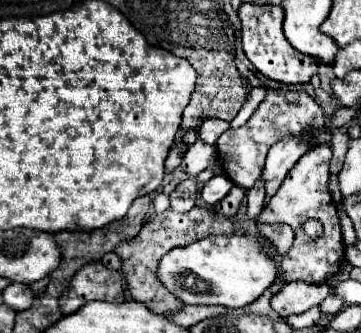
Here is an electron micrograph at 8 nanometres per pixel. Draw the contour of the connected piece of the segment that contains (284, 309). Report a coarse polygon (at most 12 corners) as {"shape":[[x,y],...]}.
{"shape":[[287,283],[271,307],[281,317],[305,313],[331,293],[327,283]]}

